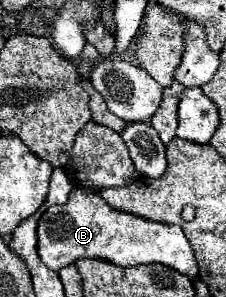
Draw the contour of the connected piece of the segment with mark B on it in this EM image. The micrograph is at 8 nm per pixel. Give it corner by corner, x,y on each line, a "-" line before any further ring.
72,189
70,199
62,205
52,205
44,211
38,223
38,255
40,261
52,271
76,263
82,257
106,259
120,267
142,263
162,263
190,279
196,279
198,265
192,247
178,225
154,223
124,211
114,211
106,205
100,193

